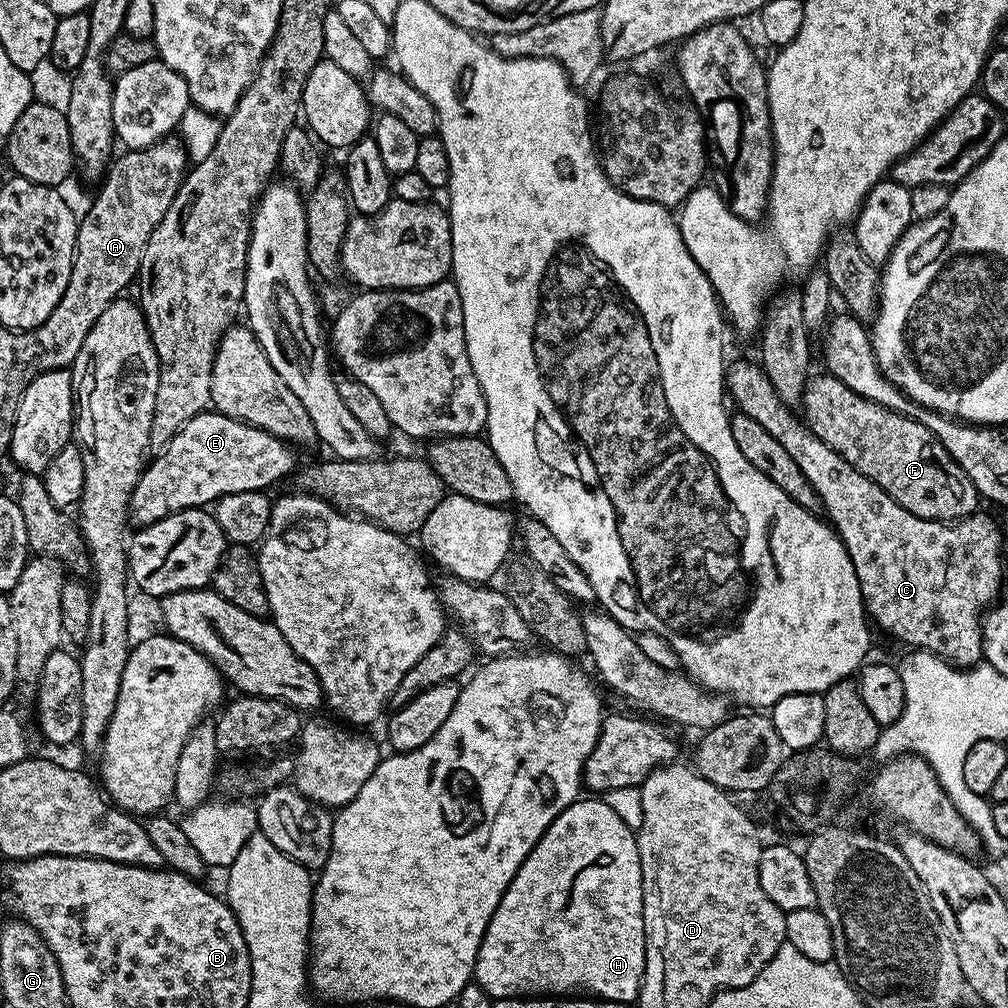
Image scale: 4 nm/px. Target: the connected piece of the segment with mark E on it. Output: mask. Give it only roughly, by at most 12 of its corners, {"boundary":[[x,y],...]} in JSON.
{"boundary":[[205,410],[134,486],[153,524],[297,471],[293,445]]}

